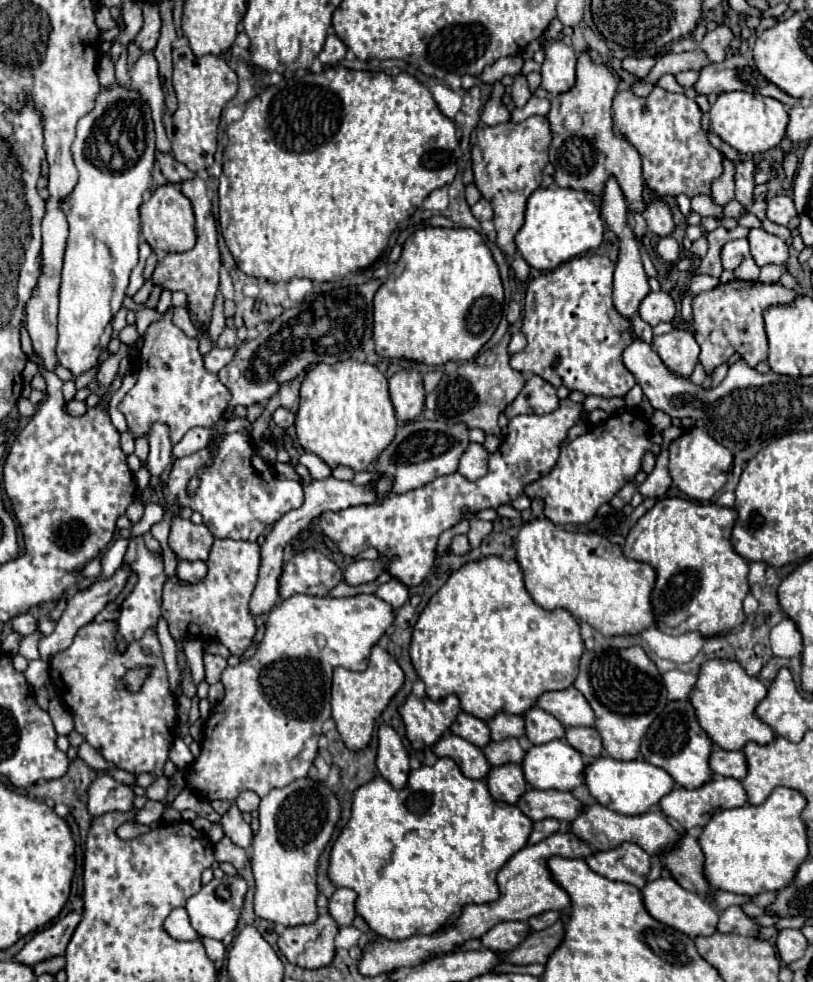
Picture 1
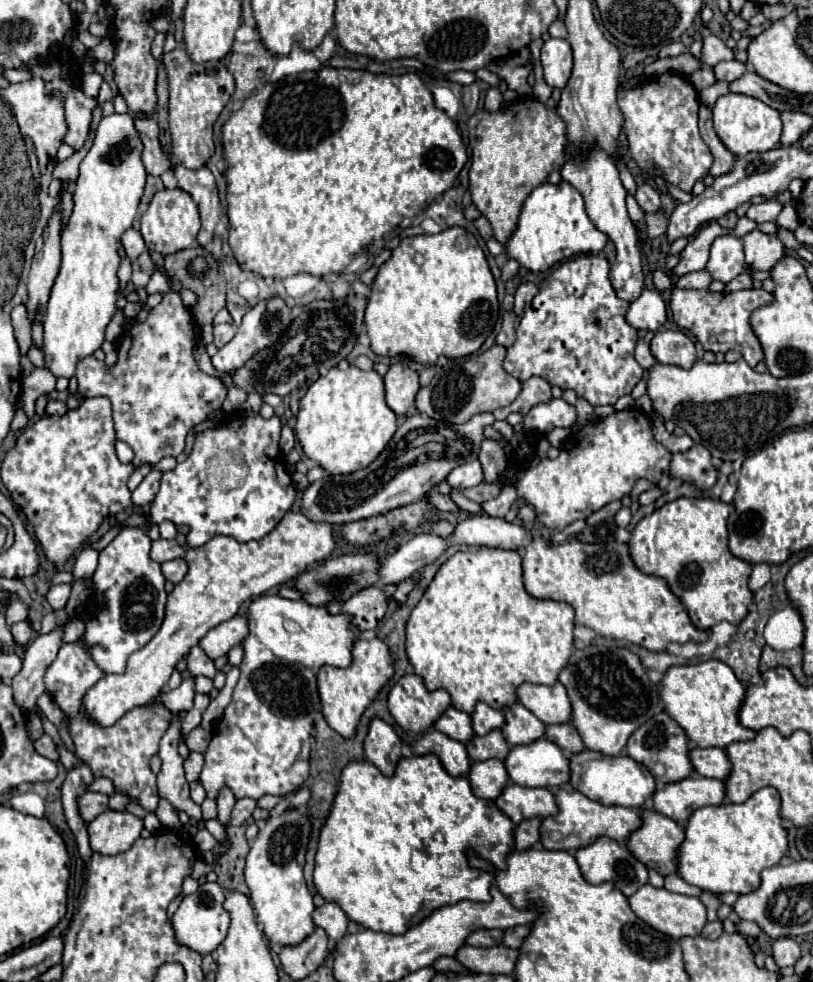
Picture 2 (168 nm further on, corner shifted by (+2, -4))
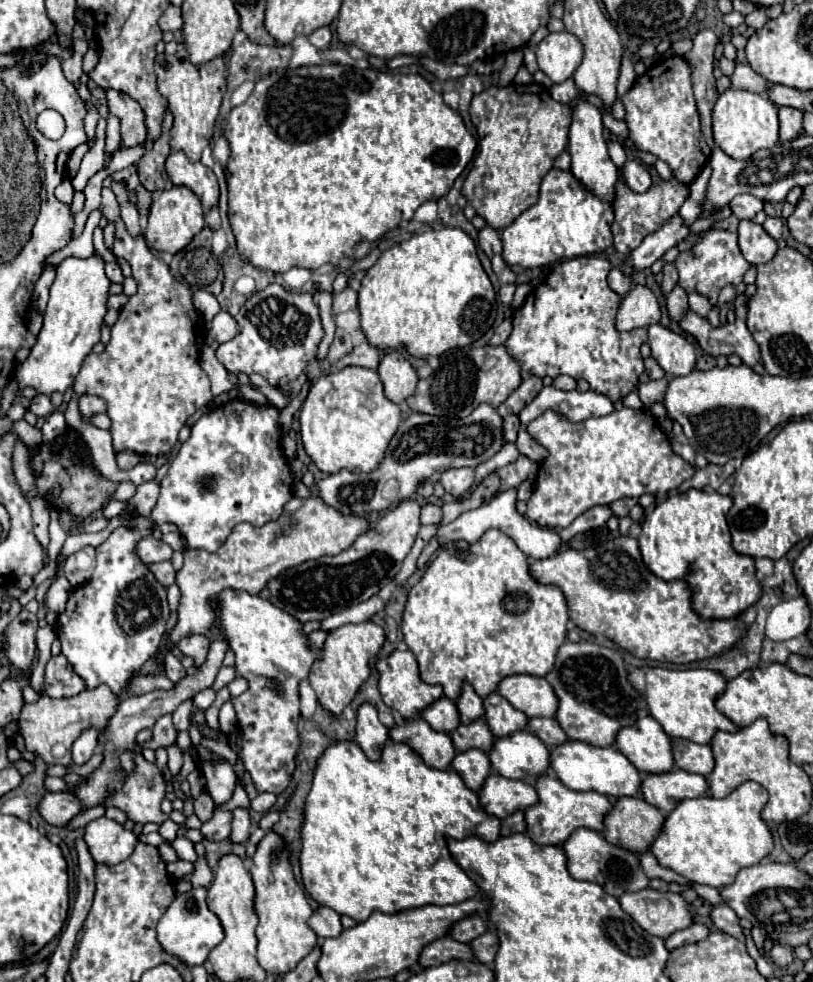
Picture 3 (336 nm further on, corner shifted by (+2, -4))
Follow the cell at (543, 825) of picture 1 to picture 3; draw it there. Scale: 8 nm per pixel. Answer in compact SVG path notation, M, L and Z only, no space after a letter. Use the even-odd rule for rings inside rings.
M515 812L515 814L509 814L503 822L501 822L501 836L511 836L511 834L519 834L519 832L525 832L527 830L527 822L523 818L523 812Z

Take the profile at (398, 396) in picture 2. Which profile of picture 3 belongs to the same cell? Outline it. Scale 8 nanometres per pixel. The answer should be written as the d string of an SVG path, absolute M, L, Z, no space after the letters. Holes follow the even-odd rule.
M399 352L385 354L377 372L379 372L381 382L385 386L385 396L391 402L401 404L403 400L407 400L415 392L417 372L403 358L403 354L399 354Z

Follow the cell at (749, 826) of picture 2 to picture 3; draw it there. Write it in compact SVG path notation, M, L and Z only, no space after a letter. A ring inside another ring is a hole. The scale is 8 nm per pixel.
M745 782L737 790L733 790L727 798L693 798L693 800L683 800L665 820L661 836L653 842L651 852L659 860L661 866L671 868L673 872L685 876L689 882L705 884L705 886L729 886L735 882L735 874L741 868L755 866L763 858L767 858L773 850L773 834L767 826L767 822L761 818L761 810L767 804L767 790L759 786L757 782Z

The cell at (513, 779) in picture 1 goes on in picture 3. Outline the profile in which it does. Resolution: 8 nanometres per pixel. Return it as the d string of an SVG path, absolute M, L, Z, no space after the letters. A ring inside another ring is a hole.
M477 748L459 752L451 766L463 778L465 786L475 792L479 792L479 786L483 786L483 778L491 774L491 762L487 762L487 754Z

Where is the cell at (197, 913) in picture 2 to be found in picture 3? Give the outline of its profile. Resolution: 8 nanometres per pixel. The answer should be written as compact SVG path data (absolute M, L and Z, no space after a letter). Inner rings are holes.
M193 888L185 894L177 894L157 924L157 940L165 952L181 958L189 966L207 960L209 952L223 940L223 926L207 906L207 888Z

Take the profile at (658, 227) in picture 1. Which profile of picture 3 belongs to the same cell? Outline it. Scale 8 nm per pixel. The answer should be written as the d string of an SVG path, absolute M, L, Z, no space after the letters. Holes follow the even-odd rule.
M627 160L625 166L623 166L623 174L627 178L627 186L633 192L647 192L651 188L651 184L653 184L647 168L637 160Z

